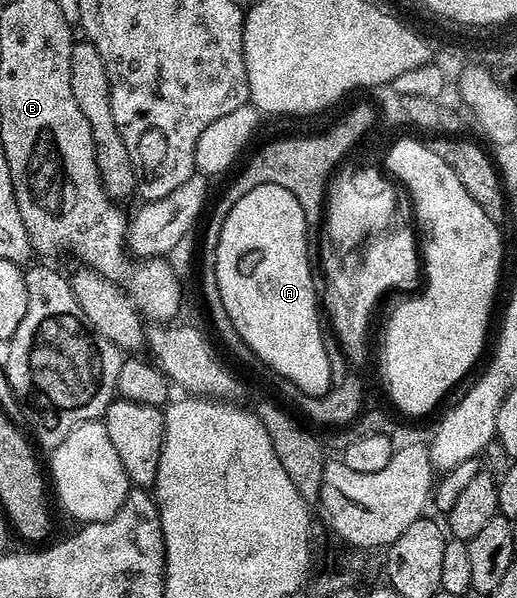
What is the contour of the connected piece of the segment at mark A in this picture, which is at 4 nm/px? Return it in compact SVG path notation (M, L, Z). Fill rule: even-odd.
M262 185L249 190L248 194L244 194L244 198L231 203L228 218L224 218L224 226L218 235L218 245L214 253L216 254L216 286L220 286L220 302L224 310L228 310L228 318L232 318L232 326L236 326L236 334L240 334L240 338L251 348L258 360L267 365L274 376L283 376L290 382L294 382L306 395L322 396L329 391L331 383L328 370L328 341L322 337L322 324L318 321L320 296L312 286L312 270L310 269L312 257L308 254L305 218L296 198L288 190L284 190L283 186Z

